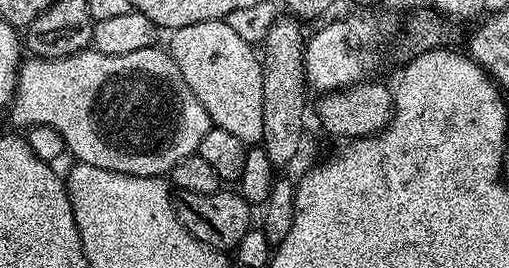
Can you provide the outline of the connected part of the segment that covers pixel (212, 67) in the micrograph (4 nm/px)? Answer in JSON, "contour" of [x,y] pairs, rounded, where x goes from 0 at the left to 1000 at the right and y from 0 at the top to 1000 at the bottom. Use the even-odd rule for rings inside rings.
{"contour":[[[446,71],[340,104],[332,134],[338,138],[326,160],[326,190],[342,216],[358,291],[365,291],[365,321],[381,336],[381,366],[397,381],[418,466],[475,515],[483,541],[509,541],[519,515],[519,246],[505,183],[452,112]]]}

